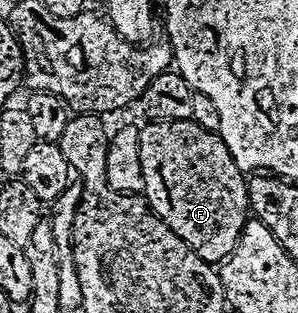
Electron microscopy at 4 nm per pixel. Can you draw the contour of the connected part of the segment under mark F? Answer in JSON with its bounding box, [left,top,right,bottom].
[139,119,249,265]

